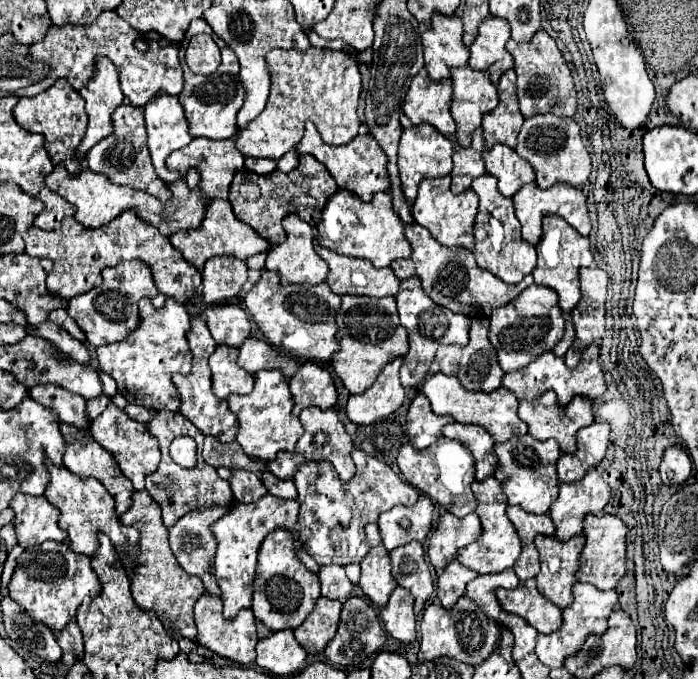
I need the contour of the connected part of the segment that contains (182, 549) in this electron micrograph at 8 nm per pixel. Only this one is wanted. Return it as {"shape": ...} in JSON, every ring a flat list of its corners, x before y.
{"shape":[[209,507,205,511,191,511,185,517,181,517,171,529,169,529,169,541,173,541,173,551,177,551,177,561,185,573,191,573,199,577,205,585,205,591,209,595,219,595,219,587,215,583,215,577,211,573,211,561,215,557,215,537,211,535,209,525,223,517,229,511,229,507]]}

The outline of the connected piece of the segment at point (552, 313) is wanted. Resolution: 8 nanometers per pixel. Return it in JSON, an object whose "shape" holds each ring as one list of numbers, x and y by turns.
{"shape":[[535,283,529,285,517,299,507,303,507,307,493,311,489,321,489,339,497,349,499,365,505,373,531,363,531,359,535,359,543,351,551,351,565,333,565,319,563,311,557,305,555,291]]}

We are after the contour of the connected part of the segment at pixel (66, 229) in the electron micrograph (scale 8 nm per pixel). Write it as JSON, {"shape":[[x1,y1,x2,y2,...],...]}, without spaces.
{"shape":[[123,211,111,223,97,229,87,229,73,217,65,217,61,227,53,231,31,227,25,235,25,253,53,261,53,269,47,273,47,291,53,297,61,297,63,301,97,287,101,283,101,271,125,259,139,259,147,263,151,267,157,289,179,303,189,301,201,285,201,273,193,267,193,263,189,263,183,253,171,245,169,237,161,235,157,227,139,219,135,211]]}

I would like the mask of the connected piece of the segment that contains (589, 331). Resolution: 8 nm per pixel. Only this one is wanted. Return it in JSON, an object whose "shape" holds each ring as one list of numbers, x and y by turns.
{"shape":[[597,265,581,267,581,299,573,307,571,321,575,325,575,341,571,349,565,353,565,363,575,367,581,361,581,351,591,345,599,343,605,335,605,297,607,297,607,273]]}

